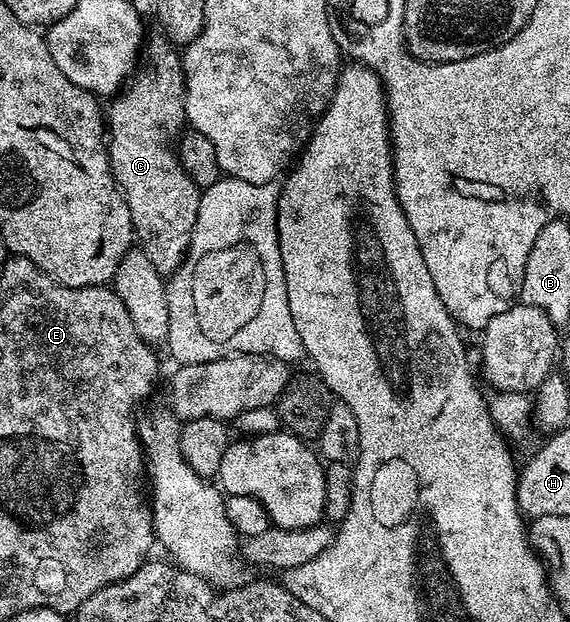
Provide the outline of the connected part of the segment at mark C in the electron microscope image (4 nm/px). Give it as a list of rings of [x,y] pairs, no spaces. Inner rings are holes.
[[[163,37],[158,38],[159,39],[153,40],[152,43],[150,40],[150,42],[146,44],[145,63],[147,59],[147,68],[144,69],[143,76],[141,76],[141,71],[141,74],[130,84],[130,86],[120,90],[118,94],[110,100],[110,103],[112,102],[111,108],[108,106],[105,111],[105,135],[107,138],[107,156],[111,162],[111,172],[115,178],[115,183],[119,186],[119,192],[123,195],[125,205],[129,205],[134,238],[137,240],[138,246],[149,257],[149,261],[153,261],[153,269],[157,269],[159,275],[170,277],[175,274],[178,267],[183,264],[183,258],[187,256],[187,250],[189,249],[191,238],[193,237],[193,225],[197,225],[197,209],[199,208],[201,191],[189,177],[189,173],[186,169],[180,165],[179,156],[176,148],[173,146],[173,141],[178,140],[187,123],[187,110],[185,109],[185,93],[187,92],[187,86],[183,84],[183,56],[180,48],[176,47],[174,43],[168,43],[166,38]]]

